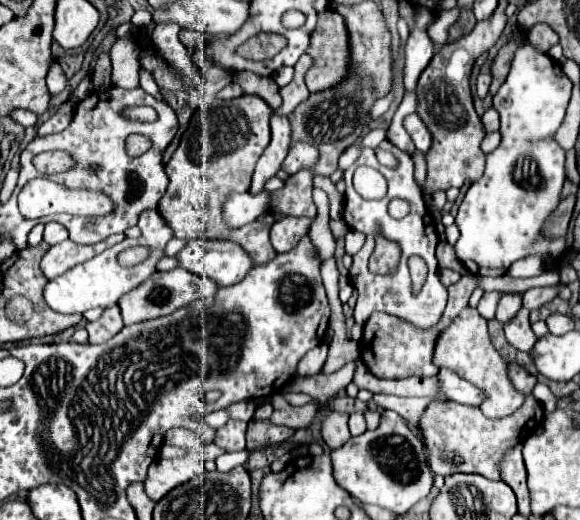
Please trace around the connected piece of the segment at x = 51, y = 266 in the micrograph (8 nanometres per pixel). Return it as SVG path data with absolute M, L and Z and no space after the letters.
M114 234L94 246L80 246L80 244L74 244L72 240L64 240L46 252L46 256L42 258L42 264L40 264L42 272L48 280L52 280L52 278L60 276L62 272L74 268L76 264L82 264L82 262L94 258L96 254L114 246L116 242L122 242L124 238L126 238L124 234Z

